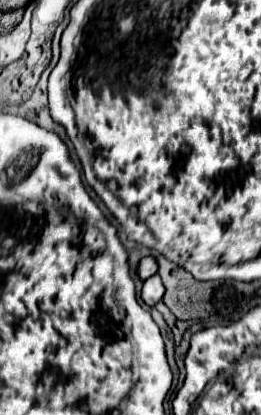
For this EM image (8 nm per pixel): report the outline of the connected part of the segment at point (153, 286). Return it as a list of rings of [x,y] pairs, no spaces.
[[[154,275],[154,277],[150,277],[150,279],[144,281],[142,301],[144,301],[146,305],[154,307],[154,305],[162,299],[162,295],[164,295],[164,285],[162,285],[162,281],[160,281],[158,275]]]

